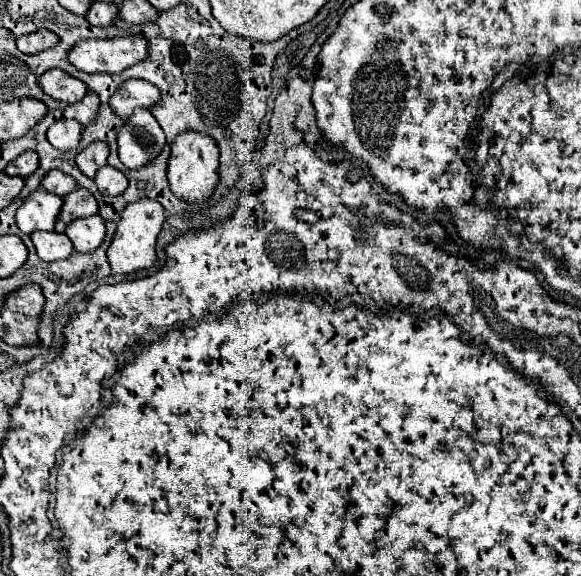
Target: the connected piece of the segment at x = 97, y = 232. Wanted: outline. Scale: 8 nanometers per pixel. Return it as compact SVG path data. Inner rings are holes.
M101 216L79 218L79 220L73 220L67 226L65 234L73 242L75 252L89 254L89 252L95 252L99 248L99 244L103 242L103 238L105 238L105 222L103 222Z

